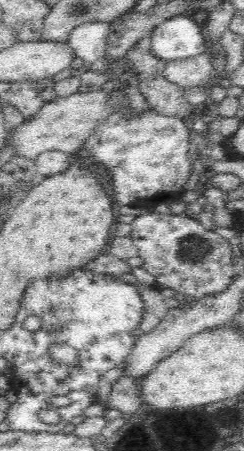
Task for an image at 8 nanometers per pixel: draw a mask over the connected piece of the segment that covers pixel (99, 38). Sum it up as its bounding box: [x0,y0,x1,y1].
[68,19,111,73]

